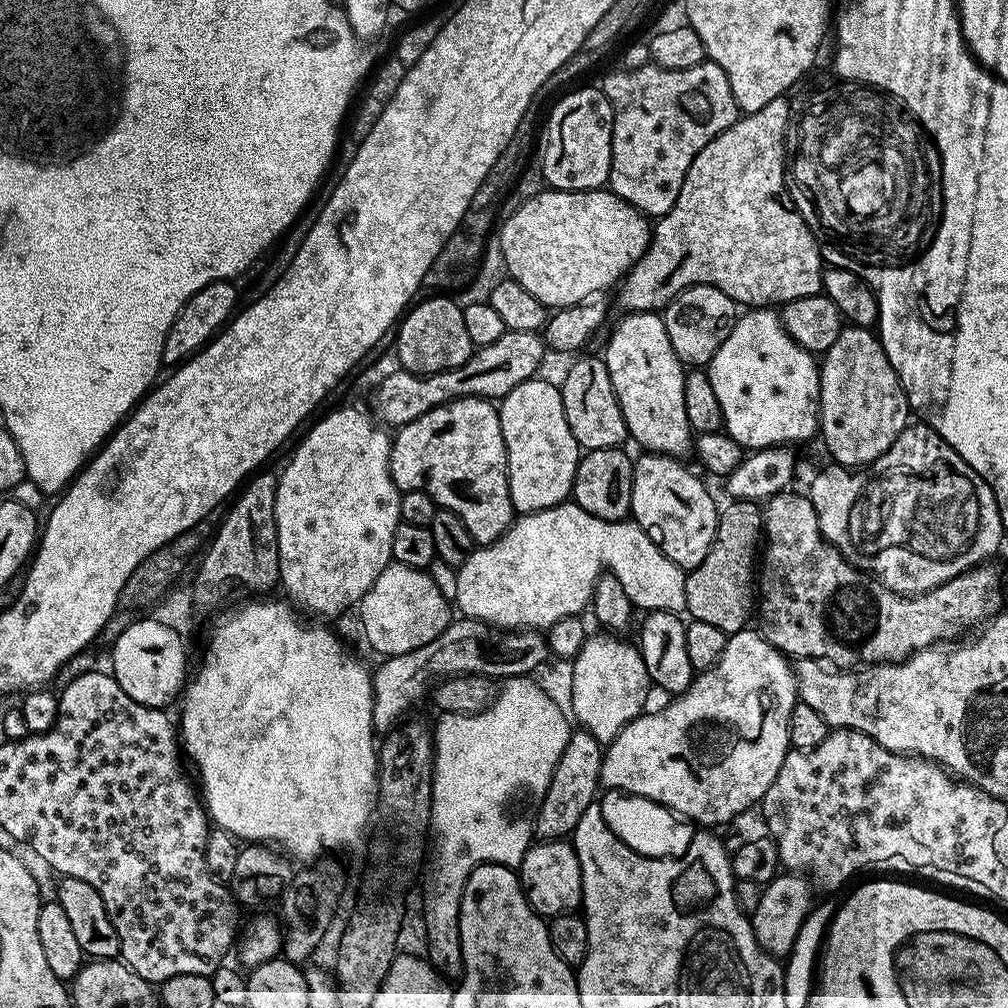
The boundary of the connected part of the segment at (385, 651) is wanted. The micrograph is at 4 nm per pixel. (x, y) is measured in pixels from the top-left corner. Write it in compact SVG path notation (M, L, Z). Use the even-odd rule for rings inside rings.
M395 562L378 574L374 586L370 586L358 605L364 636L369 646L381 652L379 655L384 658L406 654L410 650L418 650L418 646L426 646L426 642L434 642L434 638L438 638L438 634L452 623L454 612L451 611L450 602L442 590L434 586L434 578L430 578L427 570Z

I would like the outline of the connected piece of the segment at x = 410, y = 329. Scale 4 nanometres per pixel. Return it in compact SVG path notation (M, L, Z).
M436 294L433 296L436 296L433 300L422 301L423 299L421 299L399 321L398 331L395 333L395 336L397 335L396 352L400 355L399 367L405 372L413 372L415 376L449 372L451 368L457 368L467 362L474 351L470 337L466 334L463 307L460 304L456 305L452 300L447 300L444 297L447 295Z

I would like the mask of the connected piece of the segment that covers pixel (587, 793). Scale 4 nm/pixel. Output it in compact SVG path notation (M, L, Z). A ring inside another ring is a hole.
M583 730L573 731L572 737L566 742L566 750L562 750L562 758L558 758L558 766L554 770L554 778L550 778L546 794L538 800L540 809L537 810L536 816L534 815L534 832L540 840L563 840L571 837L573 830L578 826L578 818L582 818L582 814L586 814L586 810L597 799L596 788L601 787L600 771L603 761L602 746L596 741L594 734Z

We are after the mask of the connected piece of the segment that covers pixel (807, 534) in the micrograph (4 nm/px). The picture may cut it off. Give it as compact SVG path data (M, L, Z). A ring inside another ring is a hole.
M792 491L779 492L763 505L762 536L766 543L758 568L758 631L766 642L770 642L785 656L811 658L836 666L895 664L924 648L947 641L947 636L971 624L983 625L1001 607L1000 572L992 562L978 564L950 578L950 582L923 592L921 596L899 596L897 592L891 592L875 576L855 568L843 553L825 540L811 499Z

